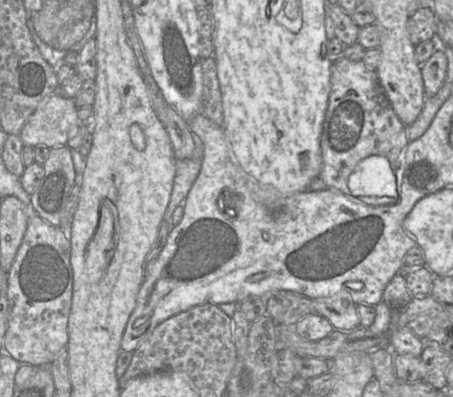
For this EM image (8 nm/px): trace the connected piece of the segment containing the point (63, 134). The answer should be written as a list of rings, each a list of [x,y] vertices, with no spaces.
[[[57,93],[47,95],[38,104],[20,130],[24,145],[45,145],[49,148],[66,145],[82,122],[78,118],[74,98]]]

